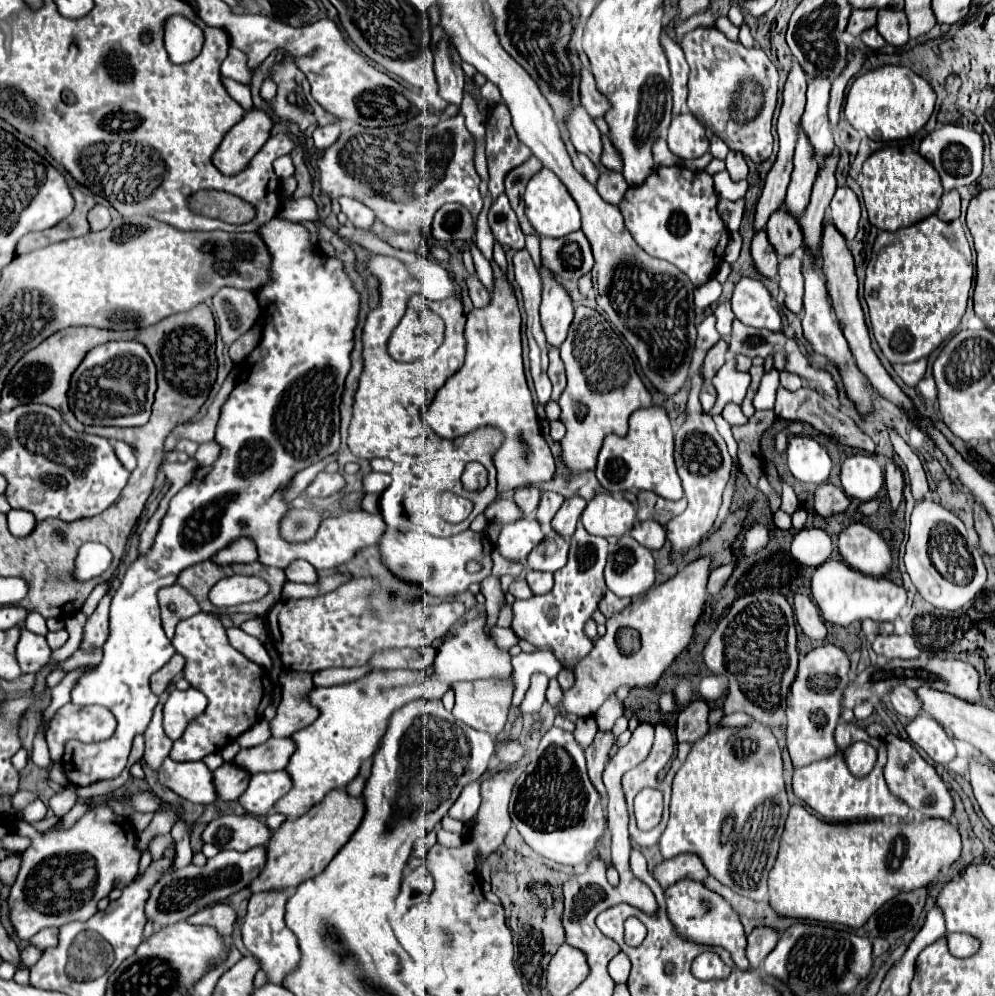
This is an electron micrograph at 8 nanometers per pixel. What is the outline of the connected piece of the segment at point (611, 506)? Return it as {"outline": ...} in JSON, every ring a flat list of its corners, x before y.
{"outline":[[600,493,588,501,580,519,590,535,622,537,630,533,636,511,626,499,614,499,608,493]]}

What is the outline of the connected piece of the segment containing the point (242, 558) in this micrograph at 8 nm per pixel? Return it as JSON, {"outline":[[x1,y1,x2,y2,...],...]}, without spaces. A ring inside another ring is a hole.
{"outline":[[236,539,234,543,230,543,228,547,224,547,224,551,218,551,212,561,218,565,230,565,230,563,252,563,258,559,258,551,256,551,256,543,252,545,252,541,246,539]]}

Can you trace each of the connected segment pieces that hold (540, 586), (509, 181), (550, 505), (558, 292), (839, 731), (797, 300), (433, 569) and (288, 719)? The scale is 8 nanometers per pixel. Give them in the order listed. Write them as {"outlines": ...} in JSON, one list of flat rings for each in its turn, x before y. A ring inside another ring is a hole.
{"outlines":[[[528,571,526,581,532,587,534,595,544,595,554,587,554,575,552,573,542,573,542,571]],[[530,157,524,165,518,165,516,169,512,169,512,171,506,175,506,195,508,195,508,199,510,199,512,209,514,209,516,215,518,215,518,221,520,221,520,227,522,227,524,235,536,235,536,229,530,225,530,221,528,221,526,215,524,215,522,195,524,195,526,183,528,183,540,169,542,169,542,163,540,163,536,157]],[[544,491,542,493,542,499,540,499,540,505,536,509,536,521,542,525,544,531,548,531,556,511,560,509,564,497,560,493,552,493,552,491]],[[526,237,526,249,532,255,534,265,538,267,538,271,542,275,542,285,544,285,542,305,540,305,540,319,542,319,542,327,544,327,548,345,560,347,560,343,566,339,568,327,572,323,574,305,572,305,572,299,570,299,568,291,556,281,554,273,548,271,542,265,540,249,534,243,538,243,536,237]],[[840,723,836,727,836,743,838,747,848,747,854,741,866,741,870,745,876,745,878,749,878,767,874,767,874,771,870,775,866,775,864,779,856,779,854,775,850,775,847,766,838,765,837,762,832,762,831,759,820,760,810,765,794,769,794,793,796,797,800,797,804,803,808,803,816,813,820,813,826,821,838,823,838,821,864,821,864,819,882,819,888,815,898,815,904,817,908,813,906,807,896,805,896,797,888,795,888,785,884,781,884,767,887,763,887,754,884,743,880,739,874,739,866,733,866,729,862,729,860,725,854,723]],[[800,257,780,259,778,275,780,275,780,289,786,293,786,301,784,301,786,307,792,313,802,313,804,279,802,279,802,261,800,261]],[[388,529,384,533,384,539,380,541,380,561,400,581,410,585,424,585,428,595,446,599,446,597,456,597,458,593,468,591,472,583,480,583,490,575,492,549,494,545,486,539,484,533,474,533,470,529,448,539,428,535,428,531,424,529,416,529,408,533],[468,561,480,561,484,569,476,575,470,575,466,573]],[[282,671,282,703,272,719,272,737,290,737,318,719,316,707,304,699,304,695,314,686,307,679,312,679,312,673]]]}

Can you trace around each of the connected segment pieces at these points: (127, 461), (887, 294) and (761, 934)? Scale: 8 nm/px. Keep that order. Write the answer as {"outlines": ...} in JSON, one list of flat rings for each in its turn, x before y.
{"outlines":[[[118,441,118,443,114,443,114,447,116,447,116,457,120,459,120,463,124,463,124,467,126,467,128,471,132,471,132,469,136,467,134,449,132,449,128,443,124,443,124,441]],[[930,215,912,227,892,233,878,233,872,247,872,259,866,267,864,297,870,309,870,323,876,343,890,363,912,363,916,359,928,357,954,333,966,311,972,275,972,253,958,219,944,223,936,215]],[[756,927,748,935,746,955,748,955,748,961,750,961,752,969,760,967,762,959,776,947,778,939,780,939,780,933,776,929,772,929,772,927]]]}

